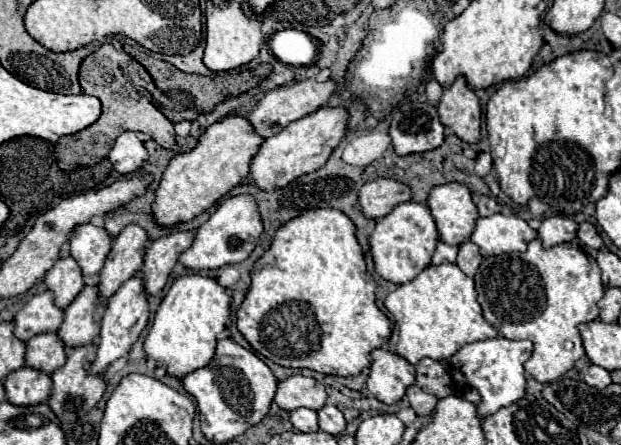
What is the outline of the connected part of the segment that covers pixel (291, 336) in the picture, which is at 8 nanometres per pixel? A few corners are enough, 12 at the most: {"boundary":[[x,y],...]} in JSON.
{"boundary":[[305,211],[237,311],[283,367],[359,375],[393,323],[351,219]]}

